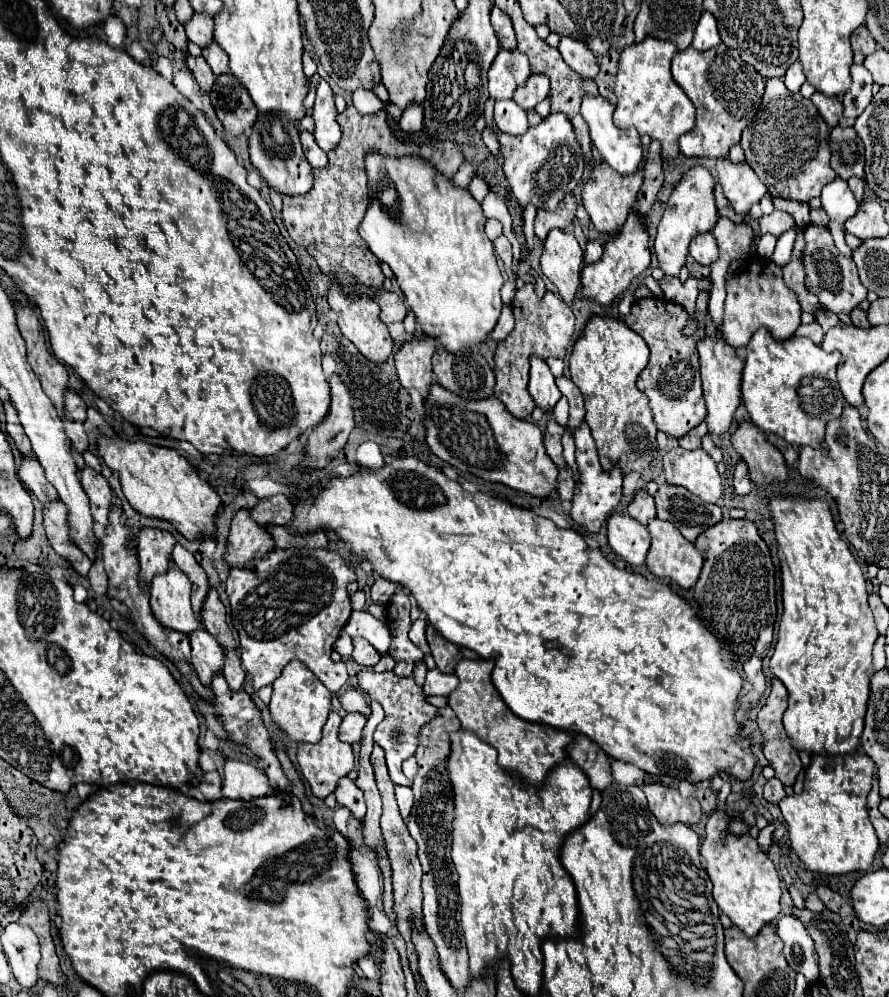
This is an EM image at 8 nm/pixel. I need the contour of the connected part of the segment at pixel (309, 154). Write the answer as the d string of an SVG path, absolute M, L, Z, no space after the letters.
M302 131L300 141L302 141L302 147L304 147L304 155L306 155L306 159L312 167L326 167L328 165L328 155L318 147L312 133Z

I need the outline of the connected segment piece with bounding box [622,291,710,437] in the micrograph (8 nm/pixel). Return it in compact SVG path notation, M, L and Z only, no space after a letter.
M700 291L696 301L696 319L702 323L694 337L682 337L682 327L688 323L688 313L682 305L674 305L672 301L660 301L654 297L638 299L632 305L632 311L622 317L622 321L636 331L650 347L650 361L646 369L638 375L638 389L646 393L650 399L650 409L654 415L654 423L660 431L672 437L682 437L696 425L706 419L706 405L700 387L700 357L696 351L696 343L702 335L706 335L706 307L710 293Z

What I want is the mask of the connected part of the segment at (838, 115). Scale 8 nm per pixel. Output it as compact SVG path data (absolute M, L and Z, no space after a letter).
M816 91L810 97L810 101L816 105L822 119L828 123L828 127L834 127L834 125L840 123L840 119L842 119L842 101L838 97L826 97L826 95Z

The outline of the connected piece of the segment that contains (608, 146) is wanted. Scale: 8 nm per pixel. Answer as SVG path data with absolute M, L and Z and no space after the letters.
M586 95L584 101L582 101L582 109L580 109L584 121L588 123L590 127L590 139L592 139L592 145L600 151L600 155L604 157L604 161L614 169L618 171L620 175L632 175L640 169L642 161L644 161L644 153L642 153L642 145L640 145L640 135L636 133L636 129L618 129L614 123L612 123L612 115L614 115L614 105L610 101L606 101L604 97L592 97L592 95Z

